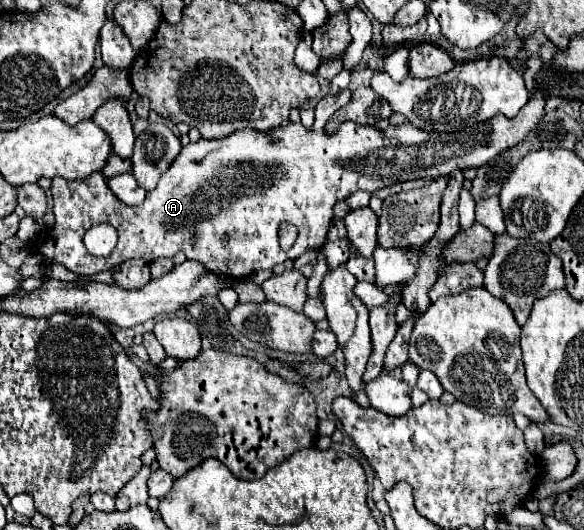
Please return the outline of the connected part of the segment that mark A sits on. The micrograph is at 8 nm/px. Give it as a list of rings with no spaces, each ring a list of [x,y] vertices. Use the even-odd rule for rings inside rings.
[[[350,90],[324,96],[316,106],[314,128],[304,128],[300,122],[284,122],[268,132],[246,128],[220,140],[200,138],[198,142],[186,144],[172,166],[162,174],[158,186],[146,192],[146,200],[140,206],[122,204],[100,172],[72,182],[54,178],[52,210],[56,220],[52,228],[46,228],[38,236],[32,250],[36,248],[44,260],[62,264],[78,276],[112,270],[132,258],[154,262],[186,250],[188,260],[200,262],[216,276],[230,280],[246,278],[256,270],[272,270],[288,258],[294,260],[306,250],[320,248],[326,242],[334,218],[334,204],[346,200],[356,190],[374,192],[396,182],[414,178],[436,180],[454,170],[484,166],[500,152],[522,142],[524,136],[538,126],[546,100],[546,96],[536,90],[518,116],[510,120],[494,116],[478,126],[450,134],[426,132],[410,124],[378,130],[356,122],[342,122],[334,134],[326,134],[326,122],[338,108],[346,106],[350,98]],[[100,222],[108,222],[118,230],[116,260],[96,258],[84,248],[84,234]],[[282,222],[290,222],[298,228],[298,240],[290,250],[282,250],[278,244],[278,228]]]

